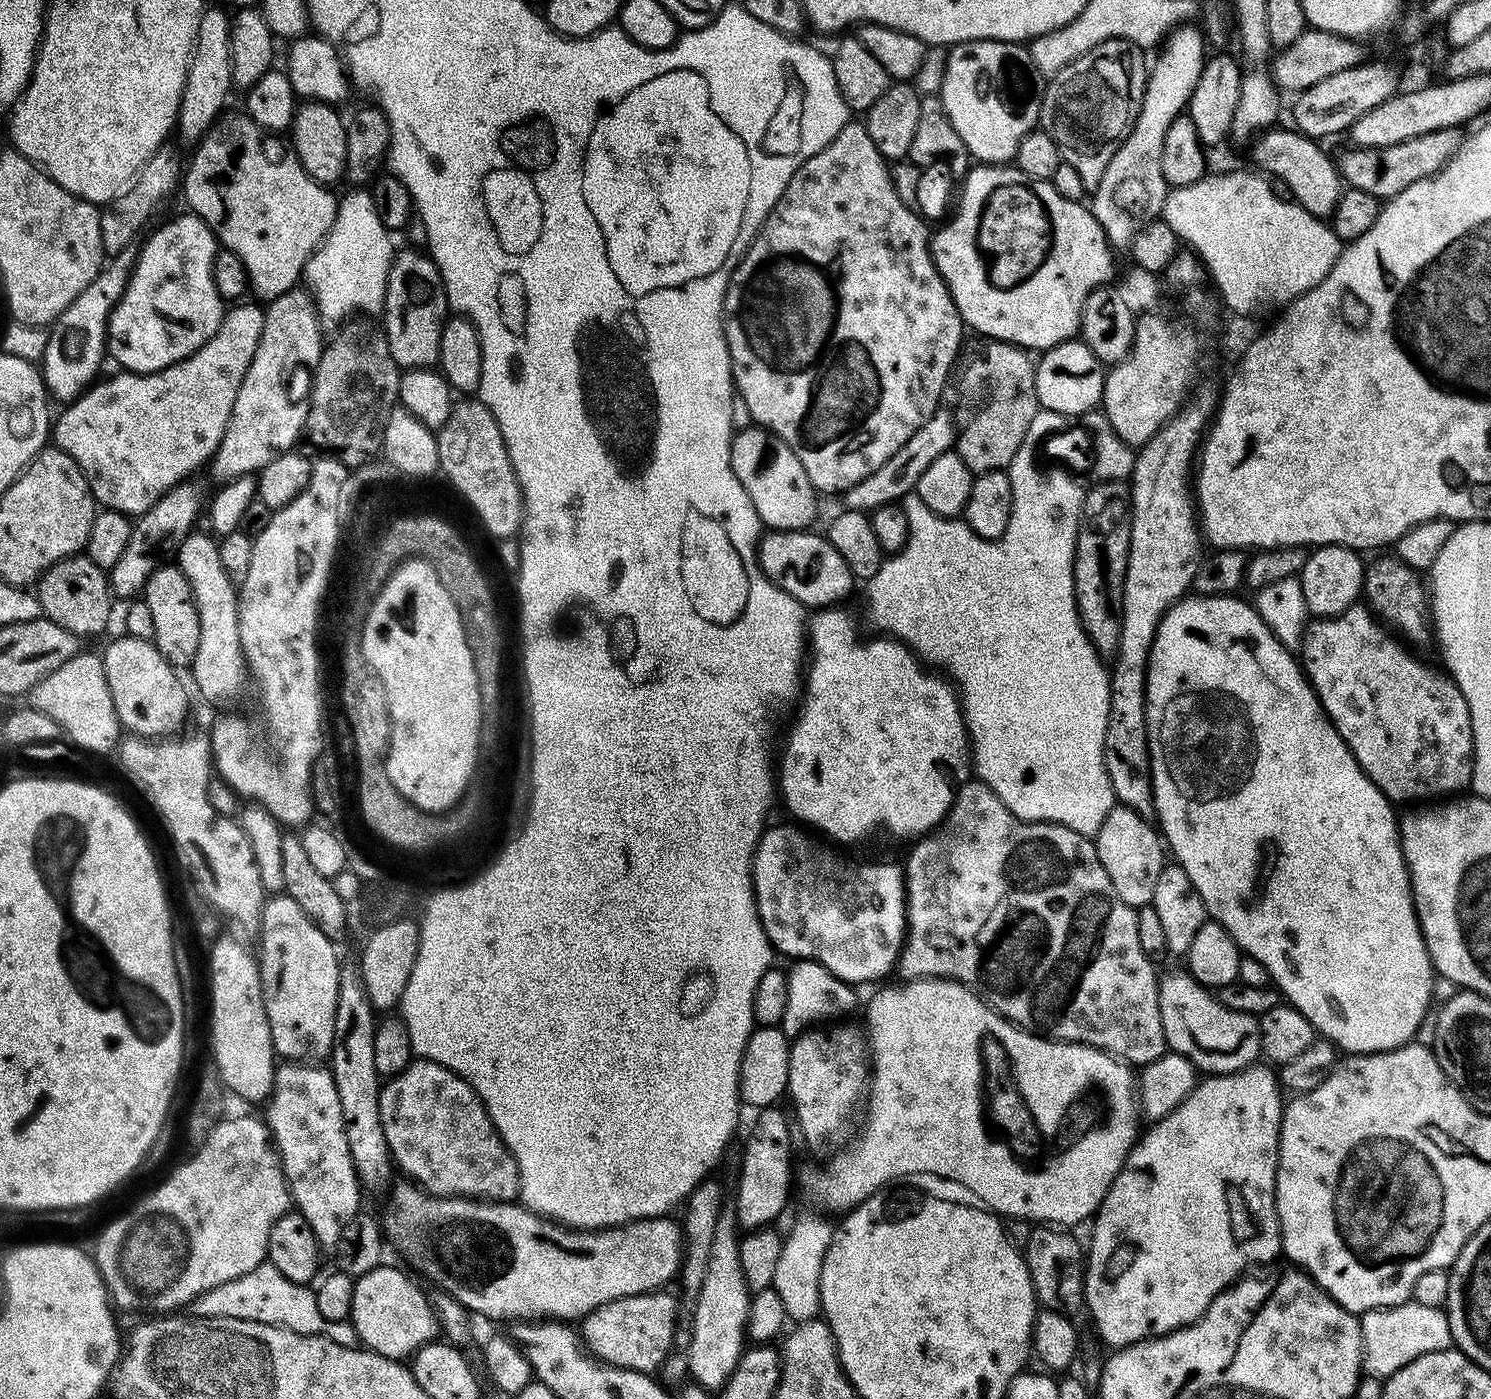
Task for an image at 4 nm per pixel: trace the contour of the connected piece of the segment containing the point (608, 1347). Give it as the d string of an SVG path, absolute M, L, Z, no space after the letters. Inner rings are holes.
M668 1290L643 1292L612 1300L585 1316L578 1328L585 1349L597 1360L612 1364L615 1368L629 1368L649 1374L663 1365L674 1347L677 1331L676 1300Z

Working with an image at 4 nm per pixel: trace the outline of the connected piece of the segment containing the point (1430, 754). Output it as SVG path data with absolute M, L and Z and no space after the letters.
M1357 602L1349 606L1341 616L1325 616L1313 619L1305 627L1304 636L1300 640L1298 656L1302 661L1304 675L1307 676L1309 684L1312 685L1317 698L1320 699L1320 705L1324 707L1324 713L1328 715L1328 719L1331 720L1340 737L1346 742L1346 746L1354 754L1358 766L1368 775L1370 782L1374 782L1374 786L1378 786L1378 790L1382 790L1382 794L1387 800L1393 802L1399 802L1399 800L1424 800L1427 796L1444 798L1449 794L1463 793L1460 791L1463 788L1467 789L1472 782L1472 723L1470 722L1470 710L1468 709L1466 698L1451 675L1445 674L1443 671L1440 673L1438 669L1431 668L1426 661L1419 660L1410 649L1403 648L1399 642L1401 643L1381 623L1372 608Z

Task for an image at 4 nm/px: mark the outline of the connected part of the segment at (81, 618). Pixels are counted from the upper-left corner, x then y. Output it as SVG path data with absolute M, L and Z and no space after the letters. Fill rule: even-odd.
M77 554L60 560L54 566L47 569L36 584L36 597L40 603L43 615L55 622L56 625L70 630L76 636L87 638L100 633L108 624L112 612L111 583L108 581L105 569L98 567L86 554Z

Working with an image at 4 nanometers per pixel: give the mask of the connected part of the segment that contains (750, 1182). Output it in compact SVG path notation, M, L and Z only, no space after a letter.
M780 1106L763 1109L757 1115L760 1117L753 1122L752 1133L749 1134L748 1141L744 1144L744 1157L740 1160L740 1181L737 1182L736 1192L734 1192L737 1222L744 1230L759 1230L775 1225L775 1220L783 1214L784 1207L788 1204L792 1184L794 1188L794 1176L792 1180L792 1132L794 1136L794 1128L790 1123L789 1113L787 1111L784 1113L782 1109L783 1107Z

